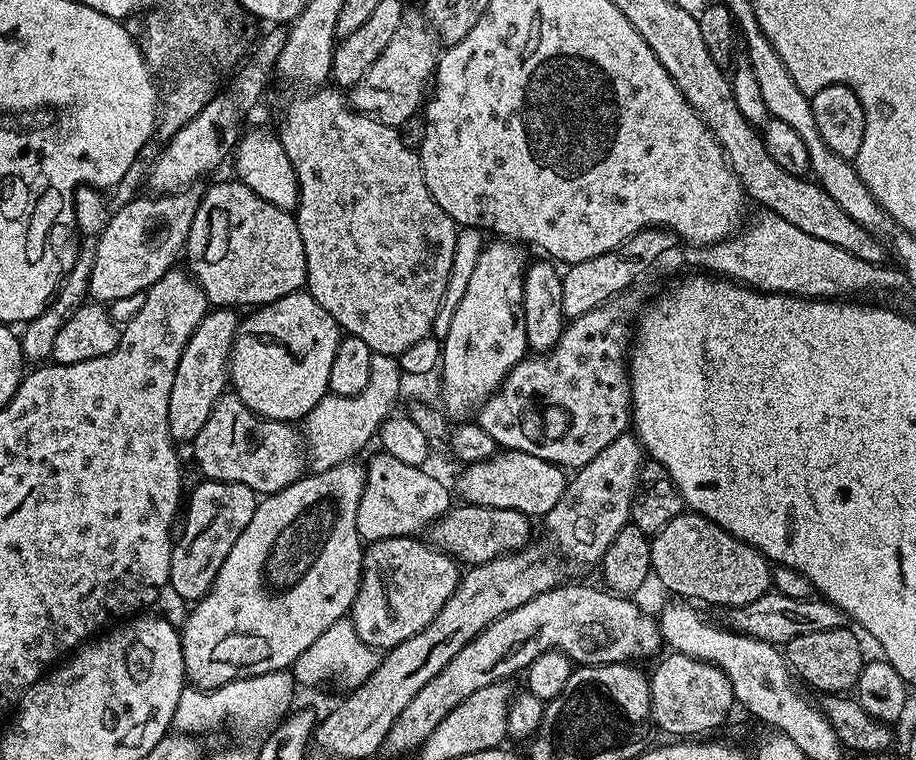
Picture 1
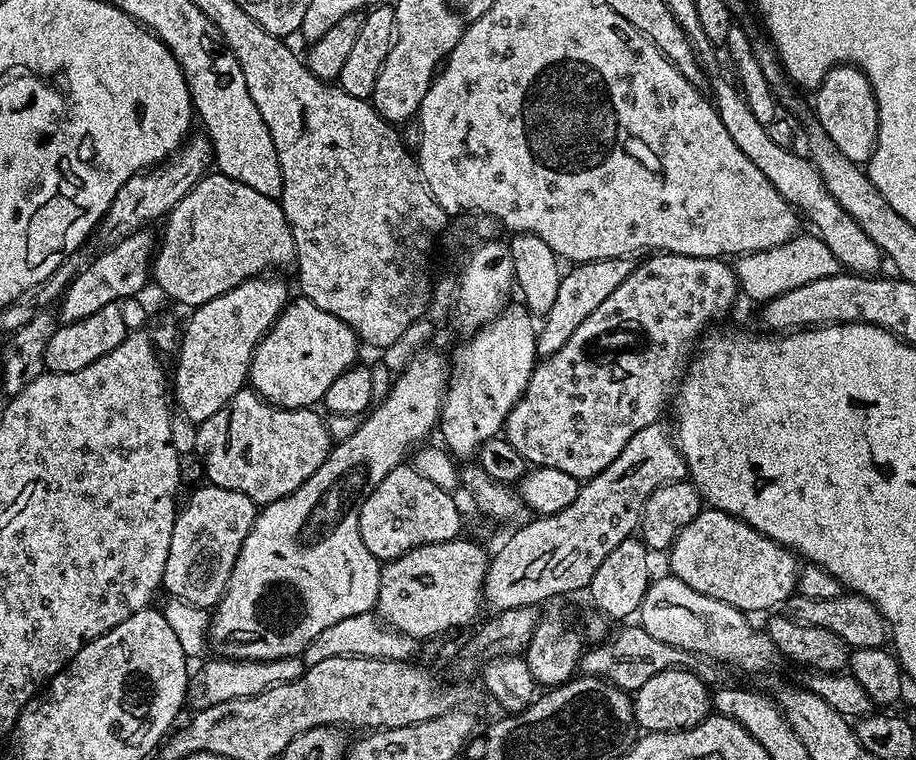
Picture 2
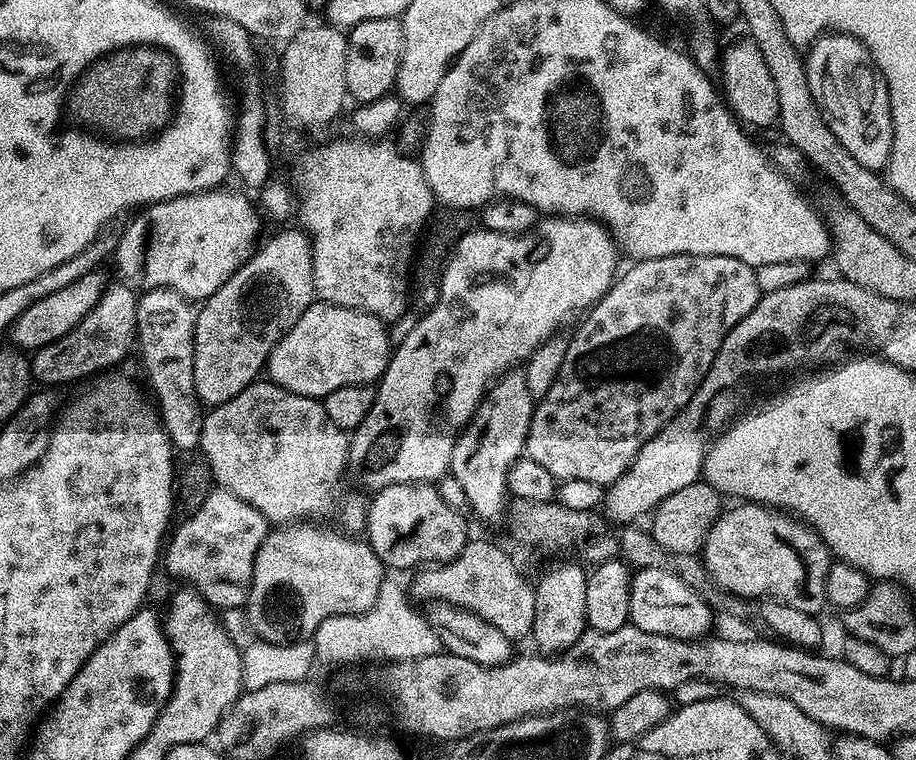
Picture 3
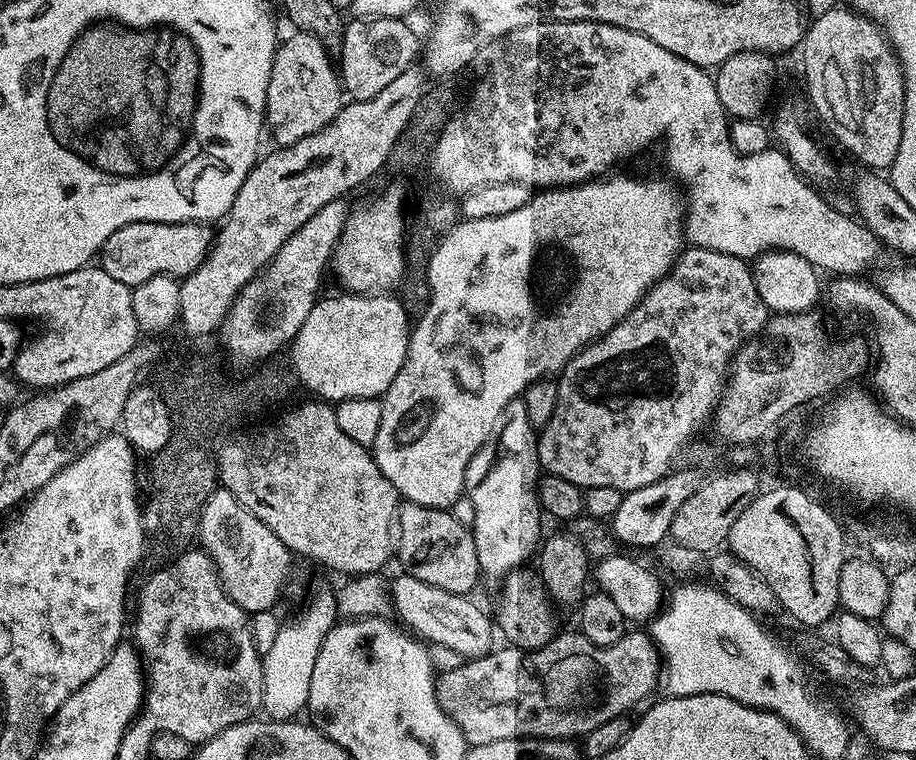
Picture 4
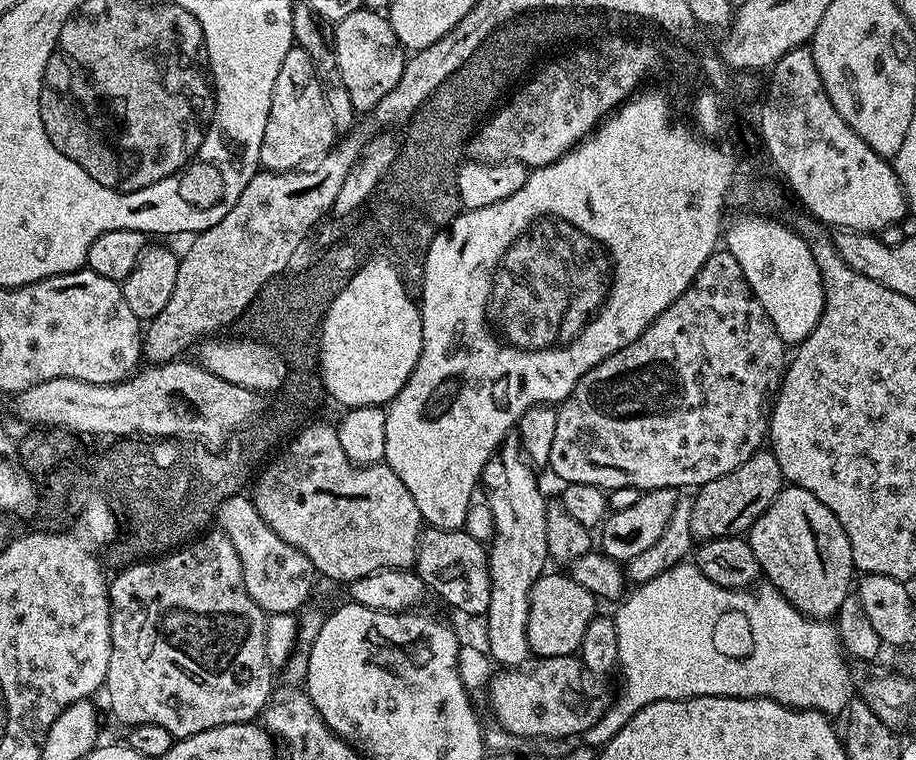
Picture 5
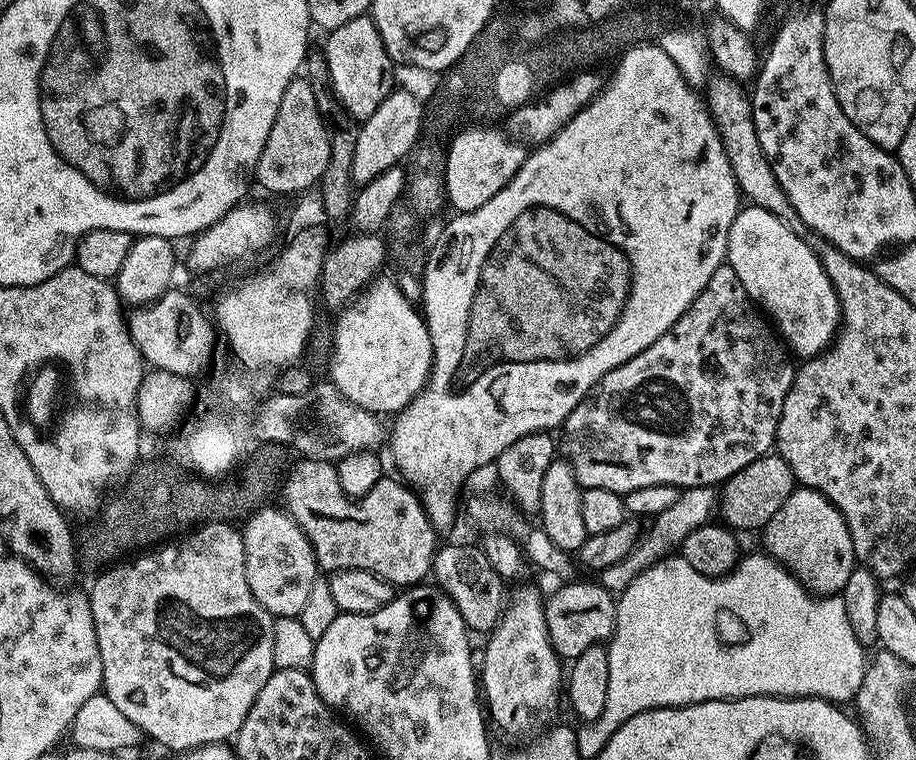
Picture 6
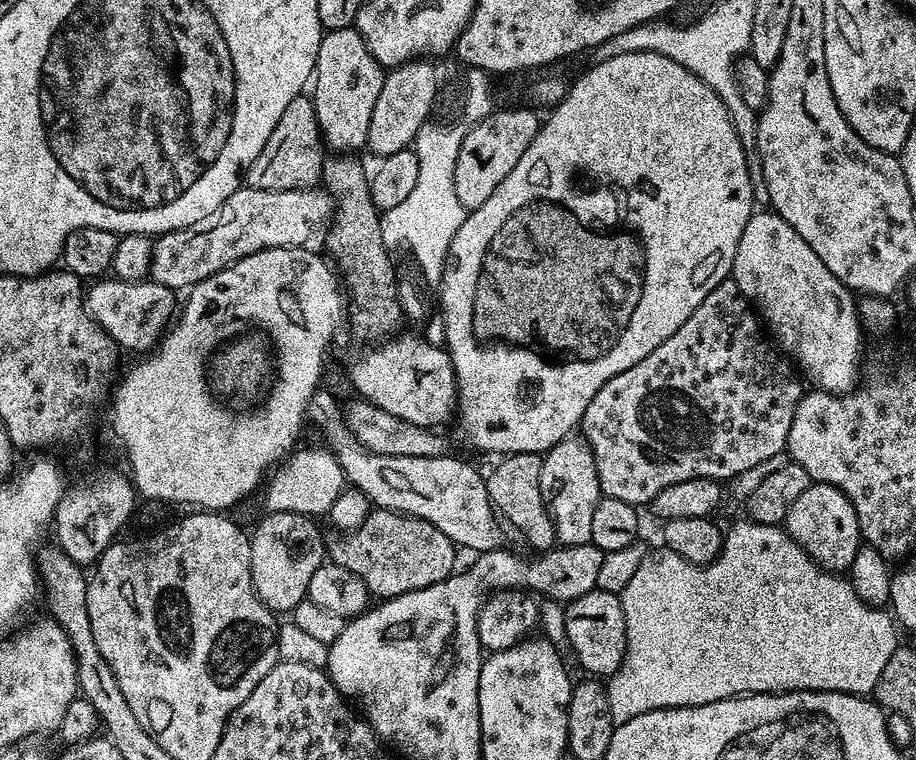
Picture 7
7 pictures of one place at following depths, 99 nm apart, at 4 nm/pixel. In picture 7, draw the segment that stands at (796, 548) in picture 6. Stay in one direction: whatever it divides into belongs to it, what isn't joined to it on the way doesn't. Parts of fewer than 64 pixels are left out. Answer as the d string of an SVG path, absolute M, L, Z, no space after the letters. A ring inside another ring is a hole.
M809 483L806 490L798 497L798 502L790 506L790 514L786 514L782 525L785 532L810 558L828 572L847 573L848 567L854 562L854 554L858 554L861 546L858 514L854 514L854 506L842 490L829 484Z

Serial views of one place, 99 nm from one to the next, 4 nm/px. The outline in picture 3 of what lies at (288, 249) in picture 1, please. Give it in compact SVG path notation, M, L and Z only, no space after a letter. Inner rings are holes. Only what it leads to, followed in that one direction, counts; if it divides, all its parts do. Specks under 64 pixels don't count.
M221 186L219 188L209 188L206 192L191 192L189 196L179 196L173 200L161 200L158 204L153 204L147 209L148 212L148 232L140 232L144 228L144 224L140 220L132 220L128 224L128 229L125 227L120 234L120 241L114 253L114 261L116 260L116 268L121 272L123 279L132 282L132 279L137 276L145 285L145 289L167 288L170 291L177 292L189 302L203 302L210 299L218 289L220 289L226 281L236 271L251 258L253 252L258 247L260 236L260 220L262 221L262 212L255 203L252 204L240 192L227 192L227 187Z

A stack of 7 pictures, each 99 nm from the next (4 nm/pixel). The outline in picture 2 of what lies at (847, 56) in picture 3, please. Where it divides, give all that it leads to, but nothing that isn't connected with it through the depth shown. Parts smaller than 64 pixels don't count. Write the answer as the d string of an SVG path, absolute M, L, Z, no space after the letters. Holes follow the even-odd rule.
M838 64L828 71L819 88L815 89L816 109L814 115L826 130L830 142L850 158L850 162L864 166L872 157L876 148L878 134L878 106L874 98L874 90L868 81L868 75L851 64Z

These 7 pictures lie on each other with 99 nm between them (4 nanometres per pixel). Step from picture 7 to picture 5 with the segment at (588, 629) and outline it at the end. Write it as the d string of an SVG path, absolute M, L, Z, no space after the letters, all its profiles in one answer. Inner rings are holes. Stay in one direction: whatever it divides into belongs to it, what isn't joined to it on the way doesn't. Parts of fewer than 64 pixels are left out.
M545 571L534 582L530 594L530 610L526 638L531 655L536 658L545 656L570 656L579 653L580 643L586 634L586 626L598 614L598 597L590 594L586 586L574 582L571 575L560 572Z

